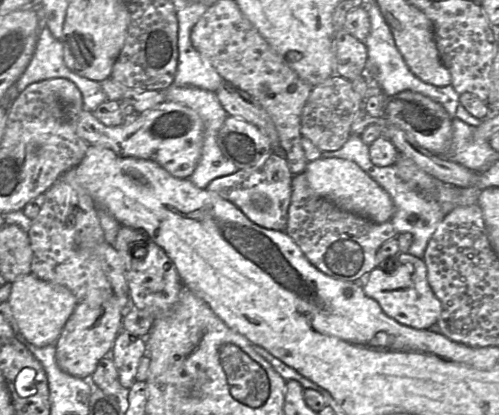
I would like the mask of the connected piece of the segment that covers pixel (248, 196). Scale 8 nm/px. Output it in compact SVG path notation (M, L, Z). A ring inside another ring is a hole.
M272 151L259 165L239 169L230 175L216 178L206 189L234 204L254 224L285 232L291 200L292 178L287 160ZM256 197L267 197L271 201L271 207L265 212L255 209L253 200Z

